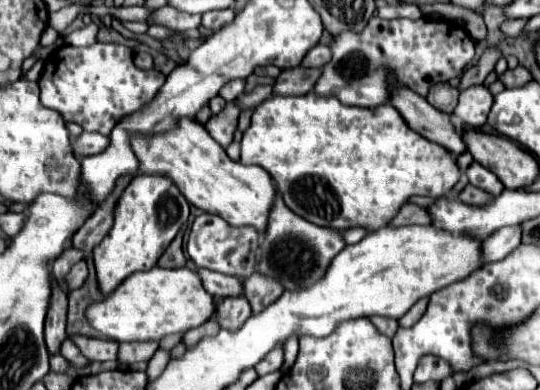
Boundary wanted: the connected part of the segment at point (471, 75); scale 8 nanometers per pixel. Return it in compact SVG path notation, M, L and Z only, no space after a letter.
M496 47L486 49L484 55L480 57L480 61L478 61L474 67L470 67L470 69L466 69L466 71L462 73L458 91L468 89L468 87L472 87L472 85L482 85L484 79L488 77L488 73L494 71L494 63L496 63L498 59L500 59L500 51L498 51Z

